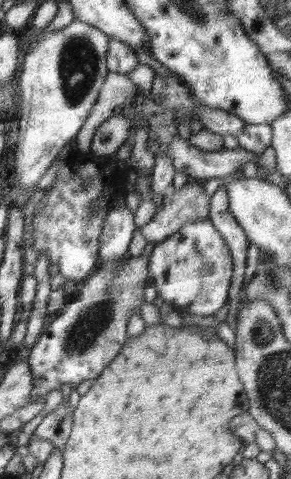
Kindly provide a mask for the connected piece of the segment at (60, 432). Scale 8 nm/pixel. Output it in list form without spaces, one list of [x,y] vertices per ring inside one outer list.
[[[67,393],[58,409],[46,415],[36,428],[33,438],[43,438],[50,441],[55,448],[64,448],[73,426],[73,410],[69,406]]]

